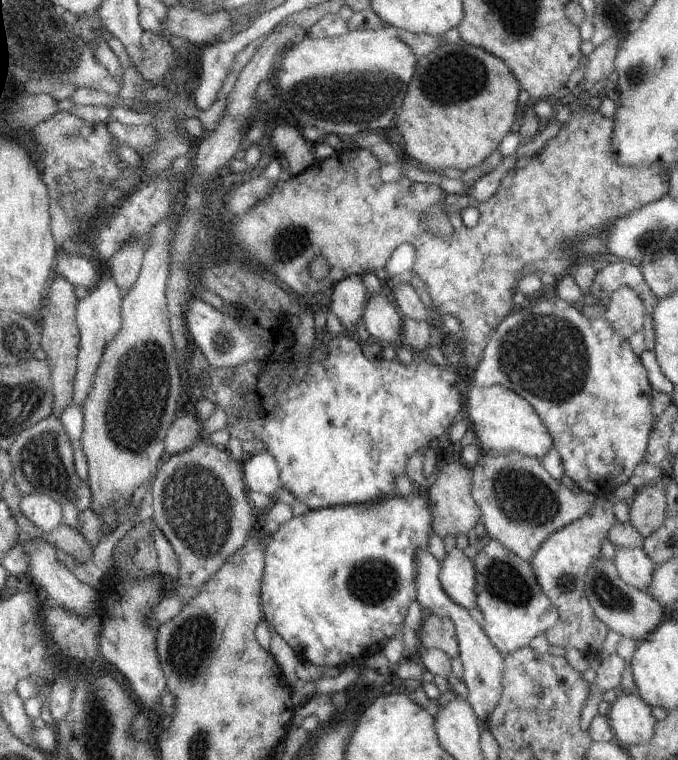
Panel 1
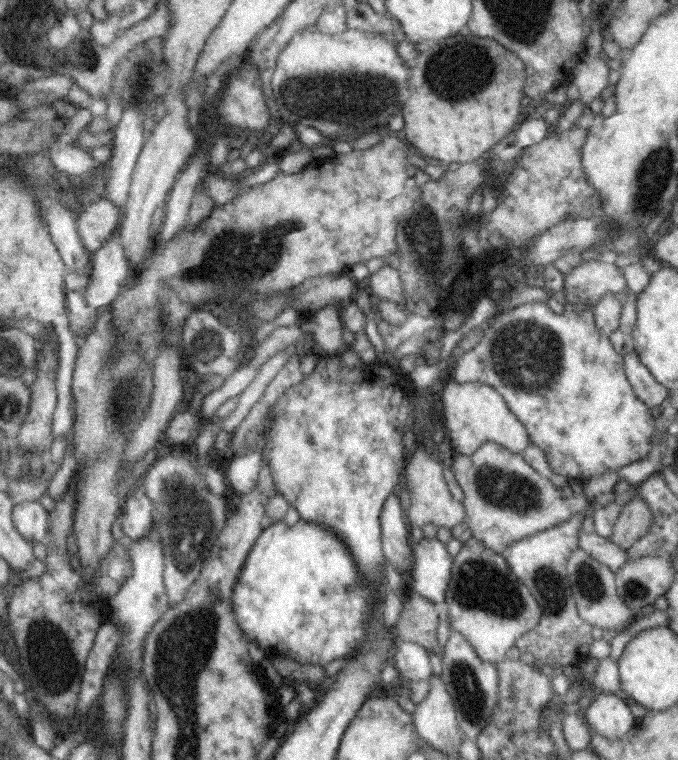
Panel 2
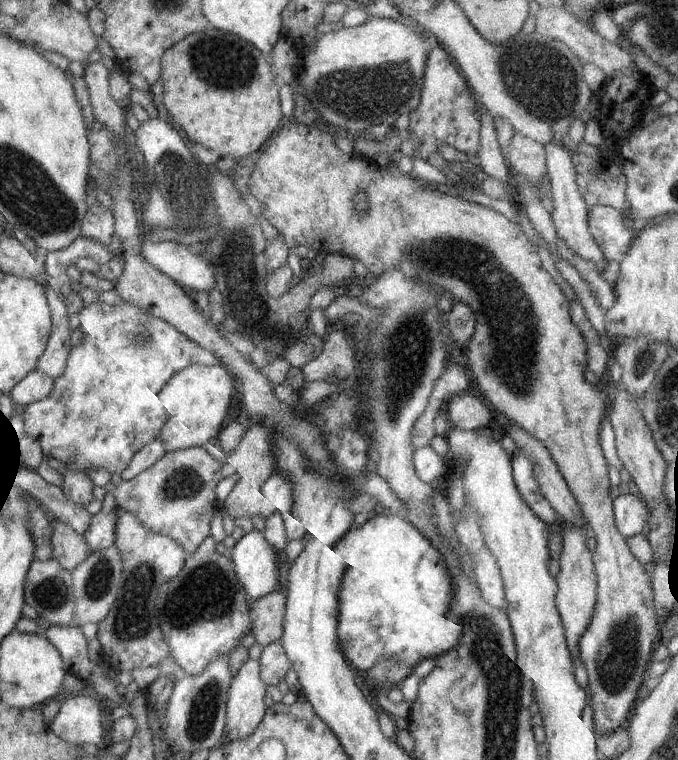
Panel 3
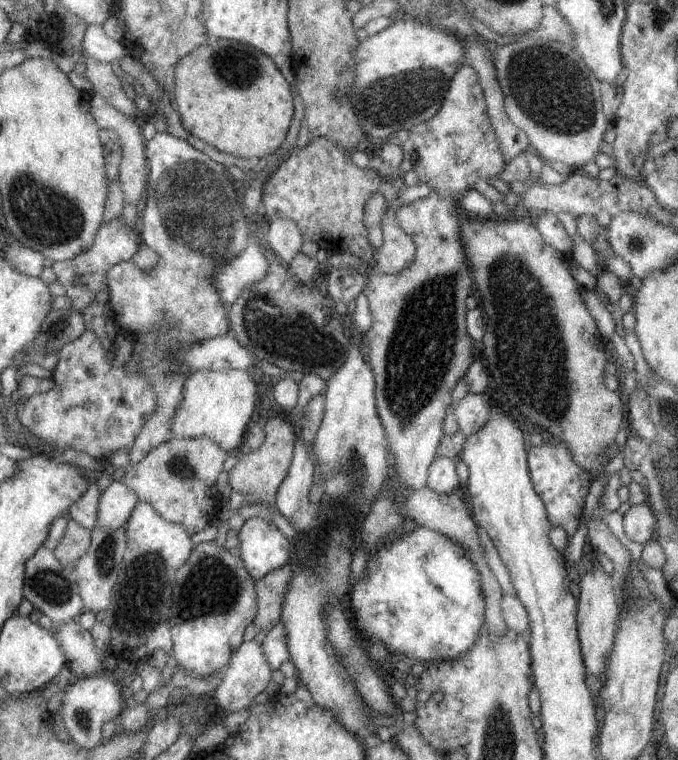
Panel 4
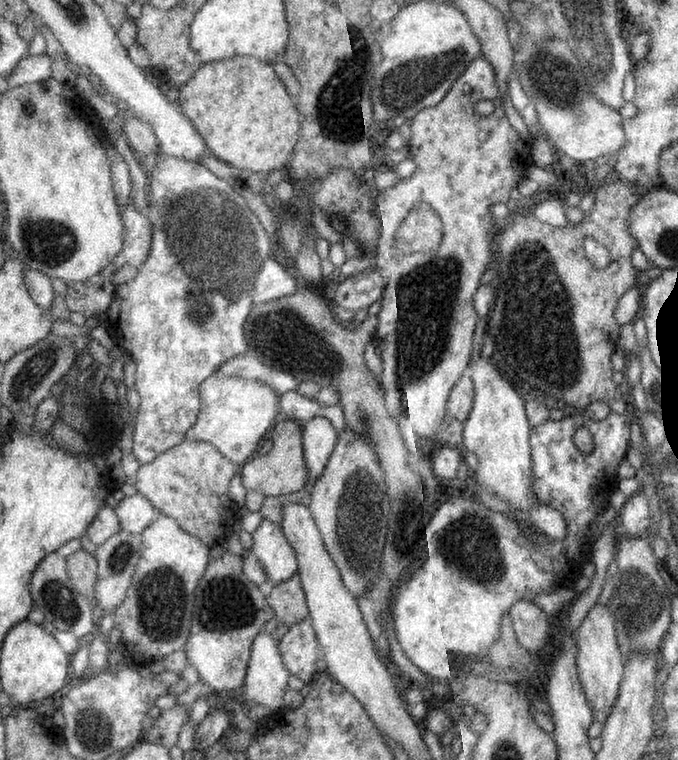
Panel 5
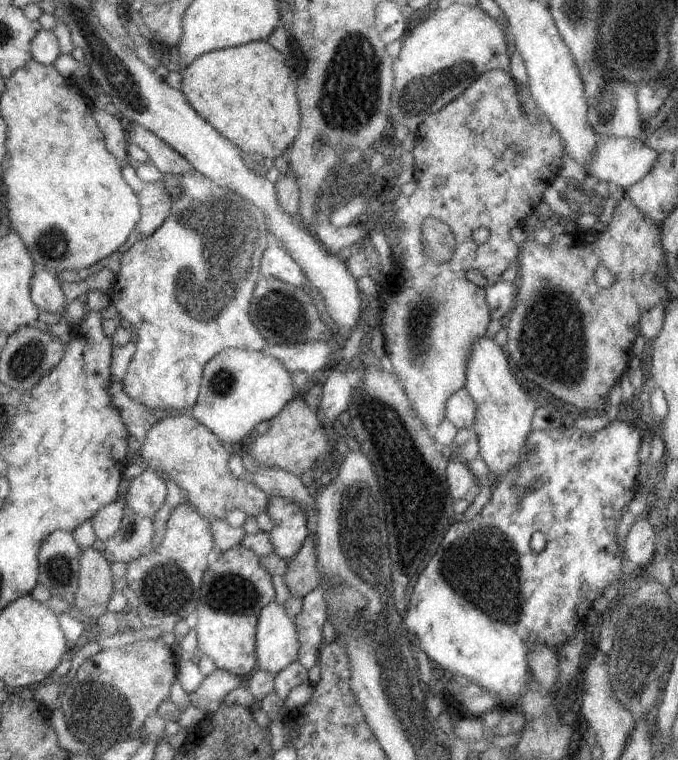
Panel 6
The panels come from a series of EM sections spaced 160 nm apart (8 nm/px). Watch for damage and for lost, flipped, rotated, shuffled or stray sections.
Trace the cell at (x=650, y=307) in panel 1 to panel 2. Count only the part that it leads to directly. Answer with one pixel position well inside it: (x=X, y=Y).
(x=603, y=278)

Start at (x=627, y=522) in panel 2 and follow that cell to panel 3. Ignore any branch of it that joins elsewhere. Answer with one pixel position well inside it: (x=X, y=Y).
(x=69, y=549)

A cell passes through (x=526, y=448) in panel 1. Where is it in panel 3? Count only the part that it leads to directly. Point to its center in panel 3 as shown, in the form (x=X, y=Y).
(x=196, y=399)

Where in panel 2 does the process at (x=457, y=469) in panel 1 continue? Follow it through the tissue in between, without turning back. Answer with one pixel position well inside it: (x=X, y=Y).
(x=431, y=502)

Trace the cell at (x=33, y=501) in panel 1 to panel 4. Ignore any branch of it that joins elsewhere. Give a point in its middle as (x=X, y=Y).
(x=639, y=523)

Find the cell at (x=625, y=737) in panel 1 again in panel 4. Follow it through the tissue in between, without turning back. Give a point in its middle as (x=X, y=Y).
(x=87, y=703)

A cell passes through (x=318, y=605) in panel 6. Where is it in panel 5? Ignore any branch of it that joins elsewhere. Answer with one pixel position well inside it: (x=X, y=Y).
(x=298, y=650)

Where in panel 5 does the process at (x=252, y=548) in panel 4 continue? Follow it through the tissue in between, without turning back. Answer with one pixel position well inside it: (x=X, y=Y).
(x=268, y=545)

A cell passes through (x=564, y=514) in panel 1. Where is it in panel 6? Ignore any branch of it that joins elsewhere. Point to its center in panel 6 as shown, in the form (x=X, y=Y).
(x=197, y=461)

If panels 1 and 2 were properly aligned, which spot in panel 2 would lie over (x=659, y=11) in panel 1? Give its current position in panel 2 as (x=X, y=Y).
(x=669, y=8)

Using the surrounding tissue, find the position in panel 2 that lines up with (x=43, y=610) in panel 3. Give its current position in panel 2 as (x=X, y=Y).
(x=633, y=605)

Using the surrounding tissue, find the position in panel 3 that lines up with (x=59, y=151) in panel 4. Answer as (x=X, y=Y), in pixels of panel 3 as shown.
(x=50, y=143)

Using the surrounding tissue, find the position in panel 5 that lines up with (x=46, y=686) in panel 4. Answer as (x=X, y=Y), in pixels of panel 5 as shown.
(x=48, y=701)

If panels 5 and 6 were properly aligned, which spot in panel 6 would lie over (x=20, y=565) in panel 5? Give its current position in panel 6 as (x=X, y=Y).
(x=18, y=550)

